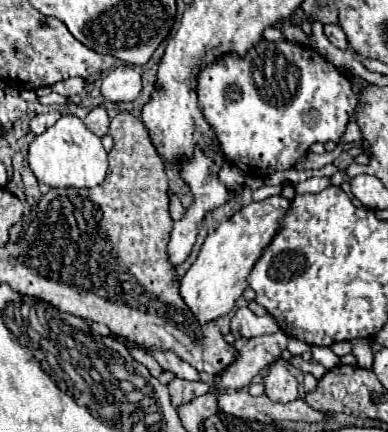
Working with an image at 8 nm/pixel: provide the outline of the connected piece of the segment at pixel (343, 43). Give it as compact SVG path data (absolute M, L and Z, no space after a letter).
M325 25L325 37L339 49L347 49L349 43L347 43L347 37L343 33L343 29L339 25Z

